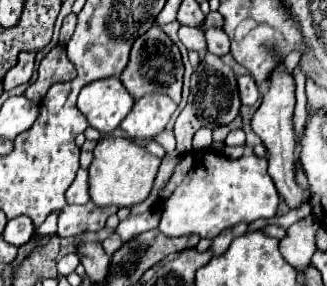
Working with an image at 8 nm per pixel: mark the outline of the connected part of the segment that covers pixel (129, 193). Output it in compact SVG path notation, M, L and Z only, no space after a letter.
M104 138L94 148L94 160L88 168L90 172L90 200L98 206L134 206L144 202L152 188L160 168L160 158L148 154L144 146L134 144L128 138Z

